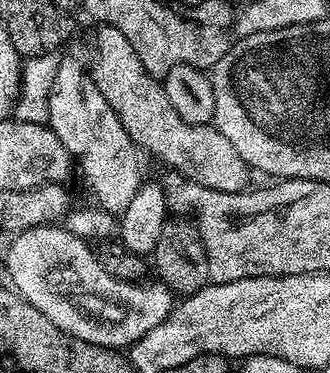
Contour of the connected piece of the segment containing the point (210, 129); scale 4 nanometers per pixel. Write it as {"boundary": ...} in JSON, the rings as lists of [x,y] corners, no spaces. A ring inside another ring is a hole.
{"boundary":[[[99,24],[94,33],[94,50],[88,60],[88,72],[92,83],[108,99],[112,111],[120,119],[124,131],[143,154],[151,153],[158,161],[163,161],[166,167],[177,171],[190,181],[200,183],[216,191],[240,193],[247,188],[246,180],[252,176],[252,170],[244,159],[224,139],[224,135],[213,124],[189,125],[172,111],[172,103],[168,103],[168,95],[162,89],[162,82],[152,74],[132,51],[132,43],[124,39],[116,27]]]}

